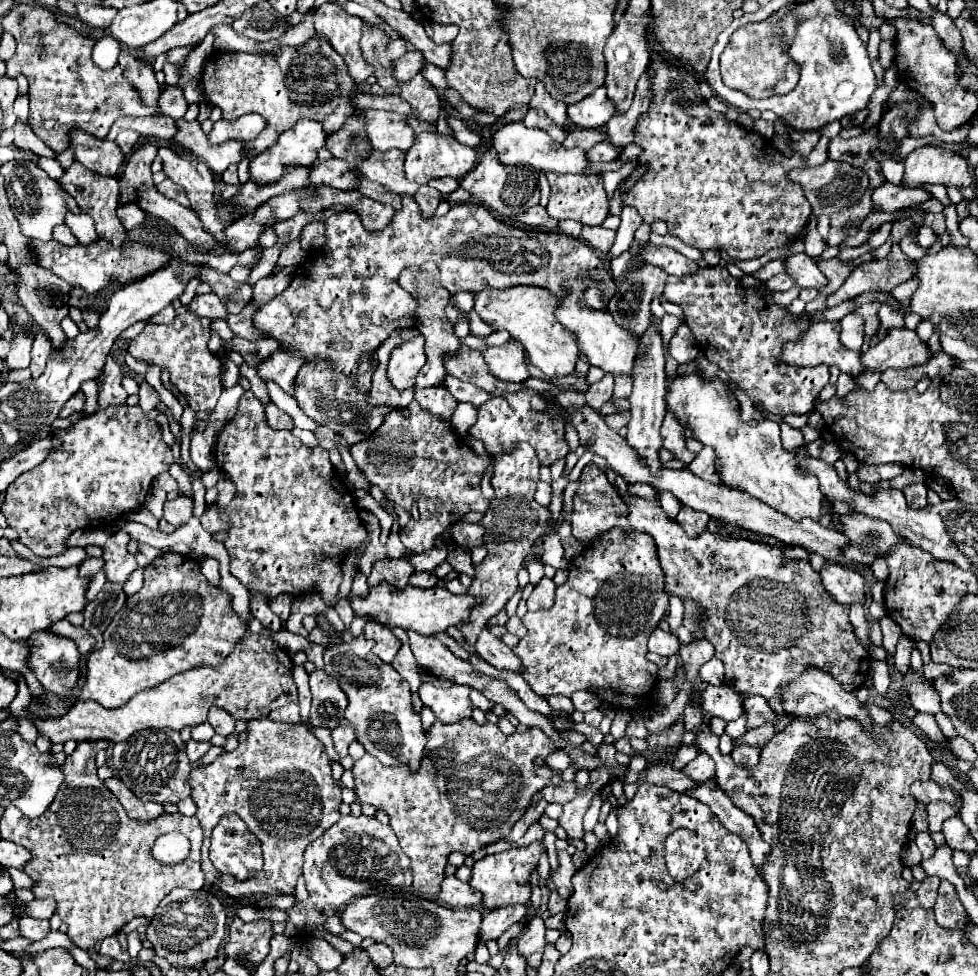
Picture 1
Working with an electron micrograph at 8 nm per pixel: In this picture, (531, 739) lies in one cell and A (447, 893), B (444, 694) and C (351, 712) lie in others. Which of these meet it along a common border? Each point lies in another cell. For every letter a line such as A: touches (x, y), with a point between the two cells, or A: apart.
A: touches (439, 886)
B: touches (453, 722)
C: touches (401, 761)

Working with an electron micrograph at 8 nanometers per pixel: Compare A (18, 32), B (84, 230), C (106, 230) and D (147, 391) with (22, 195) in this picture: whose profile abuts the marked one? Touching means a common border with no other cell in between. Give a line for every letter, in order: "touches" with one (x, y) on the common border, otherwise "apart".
A: apart
B: touches (69, 211)
C: touches (69, 195)
D: apart

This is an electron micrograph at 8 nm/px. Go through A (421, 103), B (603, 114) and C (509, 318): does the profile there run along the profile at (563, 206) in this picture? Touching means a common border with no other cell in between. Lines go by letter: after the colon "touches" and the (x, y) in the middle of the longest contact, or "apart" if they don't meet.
A: apart
B: apart
C: apart

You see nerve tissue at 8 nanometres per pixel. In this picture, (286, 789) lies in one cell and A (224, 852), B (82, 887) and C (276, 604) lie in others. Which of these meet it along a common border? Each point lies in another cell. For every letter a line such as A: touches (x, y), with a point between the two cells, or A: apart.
A: touches (252, 832)
B: touches (200, 849)
C: apart

